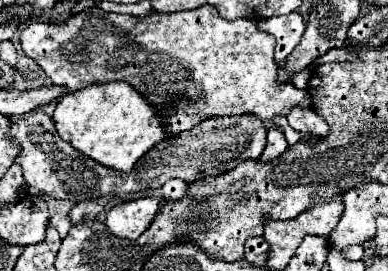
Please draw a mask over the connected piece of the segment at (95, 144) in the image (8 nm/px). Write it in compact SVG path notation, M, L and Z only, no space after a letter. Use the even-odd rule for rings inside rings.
M123 81L89 85L87 89L65 95L55 107L53 123L59 137L71 143L77 151L109 169L125 173L133 171L135 163L153 145L167 137L151 105L147 105L147 101L143 101L143 97Z

